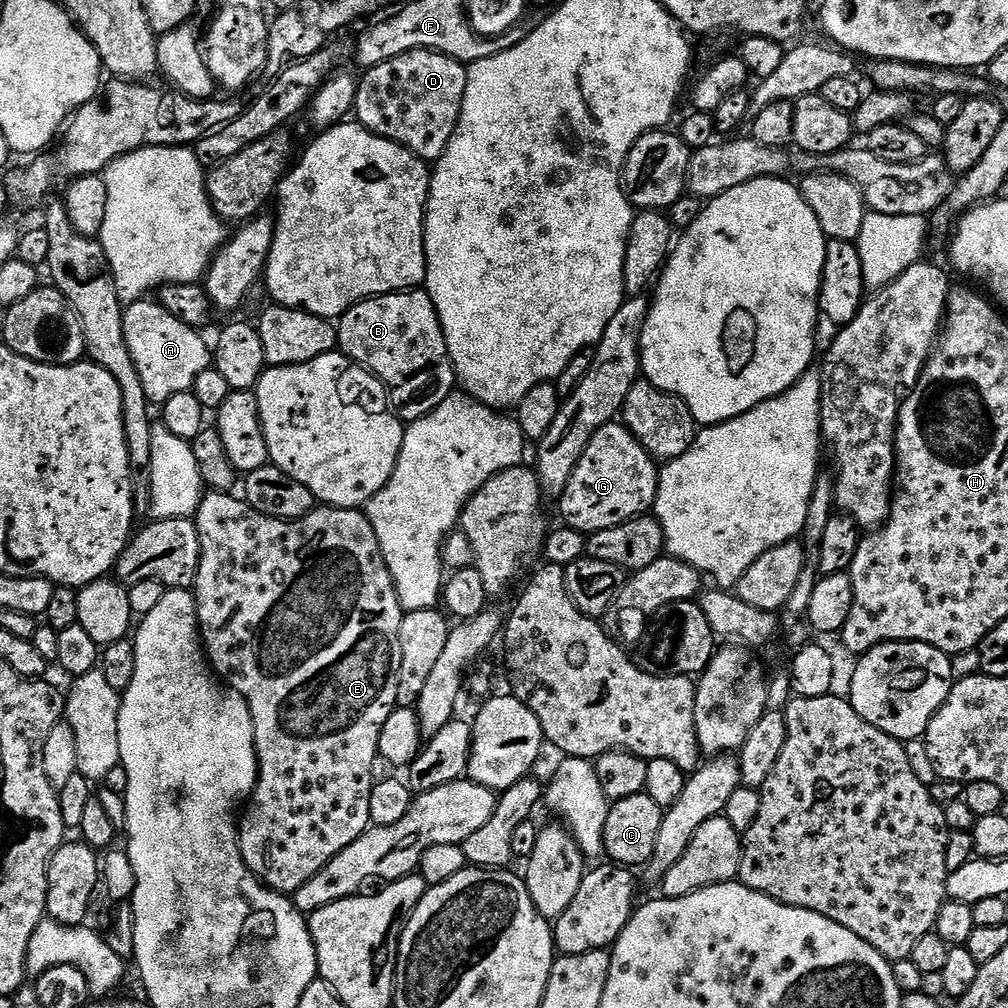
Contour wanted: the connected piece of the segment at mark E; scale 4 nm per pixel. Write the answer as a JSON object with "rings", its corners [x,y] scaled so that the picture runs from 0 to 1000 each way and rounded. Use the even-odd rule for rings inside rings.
{"rings":[[[203,487],[192,513],[198,539],[198,561],[192,580],[194,612],[198,618],[198,633],[211,668],[246,698],[252,716],[252,736],[256,772],[244,801],[236,813],[236,828],[242,857],[254,868],[255,873],[271,885],[289,887],[296,883],[327,851],[339,847],[369,817],[367,788],[377,748],[377,729],[383,712],[393,705],[395,677],[397,676],[397,626],[402,605],[397,600],[389,570],[375,542],[375,530],[367,522],[360,507],[352,504],[326,504],[314,502],[299,516],[268,514],[246,501],[246,497],[229,488]]]}

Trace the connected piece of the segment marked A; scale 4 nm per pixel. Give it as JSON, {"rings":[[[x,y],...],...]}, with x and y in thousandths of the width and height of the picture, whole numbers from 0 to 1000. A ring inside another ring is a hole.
{"rings":[[[154,297],[134,298],[123,306],[123,338],[141,377],[141,387],[145,387],[152,402],[161,403],[173,391],[189,389],[192,375],[211,364],[211,346],[198,333],[201,332],[195,326],[177,319]]]}

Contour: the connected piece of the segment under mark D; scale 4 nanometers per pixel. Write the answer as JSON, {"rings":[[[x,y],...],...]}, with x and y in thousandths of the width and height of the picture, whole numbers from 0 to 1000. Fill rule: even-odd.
{"rings":[[[411,50],[395,58],[387,58],[375,65],[364,68],[353,84],[352,118],[360,127],[398,143],[422,161],[432,161],[442,149],[458,109],[458,97],[462,93],[464,68],[450,58],[427,50]]]}

